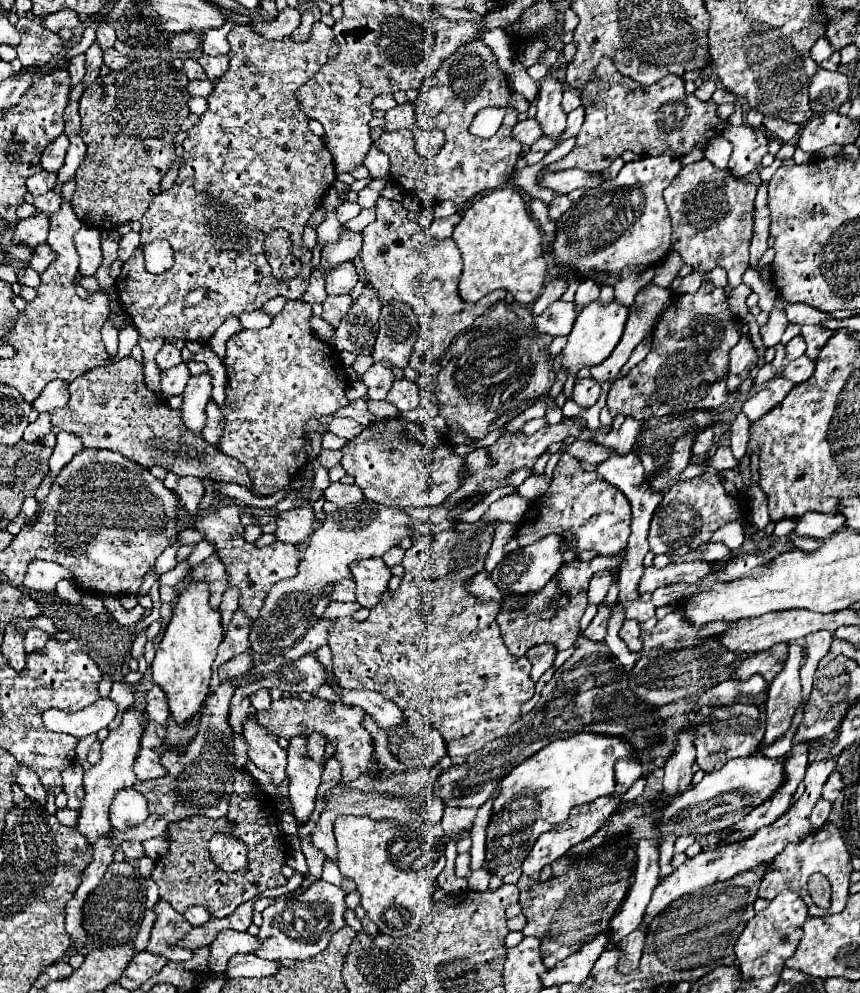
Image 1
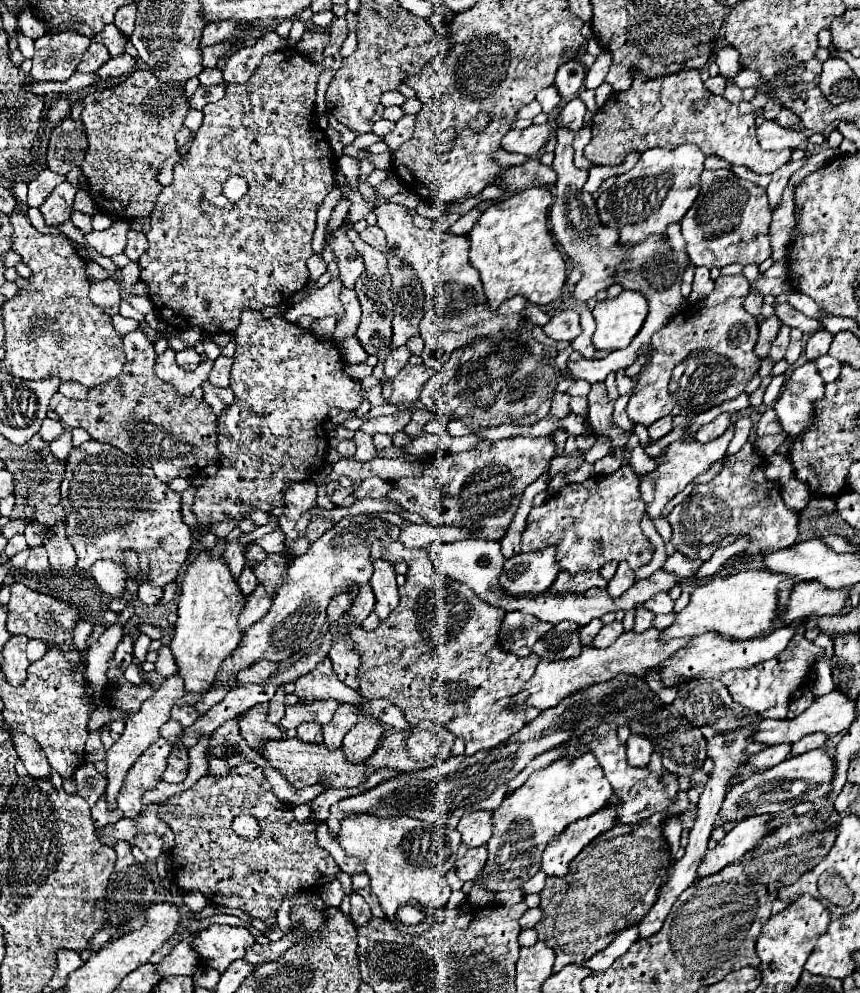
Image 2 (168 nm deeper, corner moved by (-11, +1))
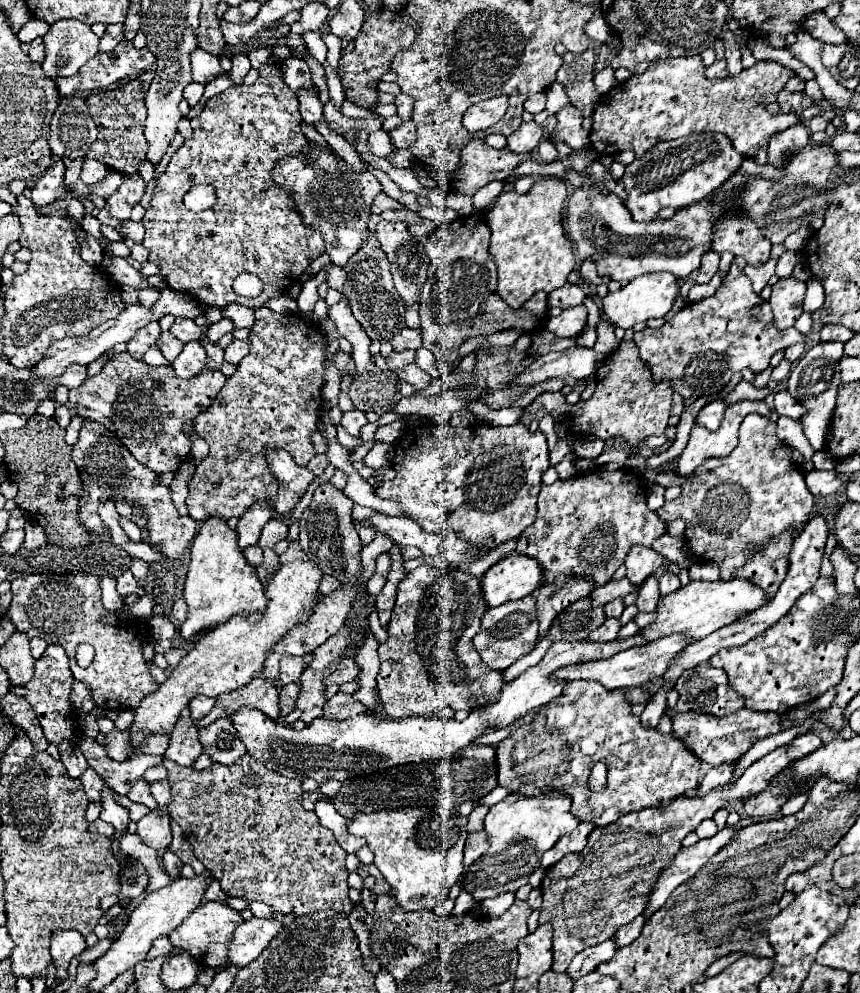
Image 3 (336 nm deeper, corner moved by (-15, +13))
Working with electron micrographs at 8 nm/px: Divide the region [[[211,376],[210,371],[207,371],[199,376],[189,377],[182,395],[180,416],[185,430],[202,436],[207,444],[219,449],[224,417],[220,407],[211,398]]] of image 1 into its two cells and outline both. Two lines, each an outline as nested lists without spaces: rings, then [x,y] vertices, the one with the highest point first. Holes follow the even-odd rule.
[[[210,371],[197,375],[192,375],[185,386],[183,392],[183,404],[180,410],[183,427],[189,432],[201,435],[206,426],[205,407],[212,400],[212,374]]]
[[[209,400],[209,403],[205,407],[205,413],[206,426],[203,428],[200,436],[202,436],[207,444],[219,449],[219,442],[221,442],[224,427],[223,414],[214,400]]]

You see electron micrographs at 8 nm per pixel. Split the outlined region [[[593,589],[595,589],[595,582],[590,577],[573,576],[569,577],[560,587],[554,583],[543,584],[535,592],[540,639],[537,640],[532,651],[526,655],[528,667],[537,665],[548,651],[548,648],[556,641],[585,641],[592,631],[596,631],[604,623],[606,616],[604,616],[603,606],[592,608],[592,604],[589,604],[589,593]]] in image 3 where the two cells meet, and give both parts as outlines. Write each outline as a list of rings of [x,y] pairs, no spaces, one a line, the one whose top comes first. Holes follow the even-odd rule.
[[[588,576],[569,577],[560,587],[554,583],[543,584],[535,592],[539,638],[548,633],[549,625],[561,611],[575,601],[589,597],[593,589],[595,589],[595,582]]]
[[[589,597],[575,601],[554,618],[549,625],[548,633],[537,640],[532,651],[526,655],[528,667],[537,665],[556,641],[585,641],[605,619],[603,606],[592,608]]]

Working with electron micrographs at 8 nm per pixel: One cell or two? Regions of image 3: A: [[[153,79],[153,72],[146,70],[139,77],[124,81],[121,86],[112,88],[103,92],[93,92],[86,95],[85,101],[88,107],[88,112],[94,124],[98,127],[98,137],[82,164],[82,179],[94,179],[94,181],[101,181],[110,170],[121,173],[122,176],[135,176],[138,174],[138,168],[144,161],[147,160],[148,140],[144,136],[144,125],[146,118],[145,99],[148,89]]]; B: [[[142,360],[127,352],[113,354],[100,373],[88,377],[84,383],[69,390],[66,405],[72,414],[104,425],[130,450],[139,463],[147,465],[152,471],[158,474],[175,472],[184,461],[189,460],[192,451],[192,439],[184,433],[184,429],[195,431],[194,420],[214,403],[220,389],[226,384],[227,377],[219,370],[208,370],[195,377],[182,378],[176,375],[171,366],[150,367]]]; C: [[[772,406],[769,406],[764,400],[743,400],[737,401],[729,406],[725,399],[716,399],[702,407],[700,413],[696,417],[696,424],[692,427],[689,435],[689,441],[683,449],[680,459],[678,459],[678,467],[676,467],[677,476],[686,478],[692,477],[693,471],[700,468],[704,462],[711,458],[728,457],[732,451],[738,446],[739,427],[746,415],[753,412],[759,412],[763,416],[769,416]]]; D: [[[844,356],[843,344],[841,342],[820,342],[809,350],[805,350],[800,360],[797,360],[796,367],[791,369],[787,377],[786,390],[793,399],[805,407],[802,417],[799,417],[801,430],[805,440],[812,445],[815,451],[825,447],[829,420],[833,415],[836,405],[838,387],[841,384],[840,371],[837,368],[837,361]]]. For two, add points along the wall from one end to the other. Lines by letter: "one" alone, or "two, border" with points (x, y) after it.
A: two, border (86, 158), (99, 159), (109, 170)
B: one
C: two, border (728, 405), (716, 430), (713, 431), (701, 424), (696, 424)
D: one

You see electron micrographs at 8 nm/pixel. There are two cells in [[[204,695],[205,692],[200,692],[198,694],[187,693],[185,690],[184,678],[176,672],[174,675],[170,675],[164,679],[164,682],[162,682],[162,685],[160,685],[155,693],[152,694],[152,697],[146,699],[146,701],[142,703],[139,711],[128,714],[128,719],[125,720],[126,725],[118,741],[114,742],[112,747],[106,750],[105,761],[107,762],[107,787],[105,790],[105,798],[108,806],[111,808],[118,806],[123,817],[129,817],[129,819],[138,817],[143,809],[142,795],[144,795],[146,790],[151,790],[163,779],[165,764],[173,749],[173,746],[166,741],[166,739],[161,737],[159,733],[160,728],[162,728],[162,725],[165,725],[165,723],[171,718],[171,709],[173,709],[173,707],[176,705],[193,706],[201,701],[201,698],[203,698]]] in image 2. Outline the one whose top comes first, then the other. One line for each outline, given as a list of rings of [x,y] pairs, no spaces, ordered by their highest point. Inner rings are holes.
[[[178,672],[164,679],[162,685],[158,687],[152,697],[146,699],[140,710],[136,713],[128,714],[128,719],[125,720],[125,727],[118,741],[112,744],[110,749],[106,750],[107,762],[107,787],[105,790],[105,798],[108,806],[115,808],[117,806],[117,798],[125,777],[128,776],[128,771],[134,766],[140,755],[151,748],[152,744],[160,738],[160,728],[165,725],[171,718],[171,709],[176,705],[191,705],[201,701],[205,692],[187,693],[185,690],[184,678]]]
[[[160,736],[128,771],[117,798],[117,806],[123,817],[133,819],[142,812],[142,795],[163,779],[165,764],[172,749],[173,746]]]

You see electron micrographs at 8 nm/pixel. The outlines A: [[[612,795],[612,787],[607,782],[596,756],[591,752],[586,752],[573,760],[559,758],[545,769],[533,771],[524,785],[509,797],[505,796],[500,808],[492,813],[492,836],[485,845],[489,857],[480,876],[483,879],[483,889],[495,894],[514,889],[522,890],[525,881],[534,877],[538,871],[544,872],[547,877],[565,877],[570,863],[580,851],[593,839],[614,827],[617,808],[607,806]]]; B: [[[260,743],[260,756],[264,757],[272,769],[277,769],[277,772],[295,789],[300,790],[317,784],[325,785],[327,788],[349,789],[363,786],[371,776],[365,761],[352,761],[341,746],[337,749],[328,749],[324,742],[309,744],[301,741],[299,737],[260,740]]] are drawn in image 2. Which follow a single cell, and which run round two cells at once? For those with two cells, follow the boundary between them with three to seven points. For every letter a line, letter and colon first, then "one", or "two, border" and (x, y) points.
A: two, border (606, 806), (590, 815), (575, 820), (562, 832), (556, 834), (542, 851), (540, 870)
B: one

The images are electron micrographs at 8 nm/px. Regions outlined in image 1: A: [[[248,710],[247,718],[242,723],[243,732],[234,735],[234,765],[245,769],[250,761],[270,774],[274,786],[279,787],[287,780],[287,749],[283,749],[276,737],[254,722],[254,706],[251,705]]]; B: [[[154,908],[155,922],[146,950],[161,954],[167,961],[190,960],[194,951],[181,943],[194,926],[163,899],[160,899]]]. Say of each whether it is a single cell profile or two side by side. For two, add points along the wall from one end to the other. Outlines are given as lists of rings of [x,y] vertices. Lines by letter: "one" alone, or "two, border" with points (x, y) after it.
A: two, border (243, 732), (244, 740), (248, 746), (247, 754), (249, 760)
B: one

